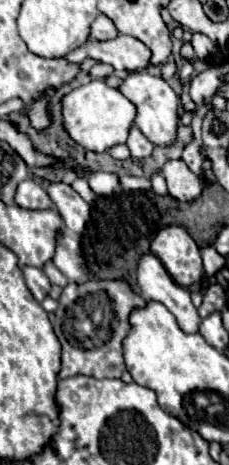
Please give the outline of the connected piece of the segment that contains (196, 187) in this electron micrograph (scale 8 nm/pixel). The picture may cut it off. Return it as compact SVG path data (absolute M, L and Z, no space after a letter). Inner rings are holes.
M167 160L161 174L167 180L169 194L179 202L193 202L201 196L203 184L183 160Z

